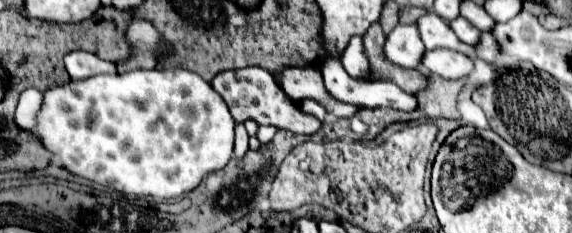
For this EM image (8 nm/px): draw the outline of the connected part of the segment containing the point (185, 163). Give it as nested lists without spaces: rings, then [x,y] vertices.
[[[184,68],[132,70],[114,76],[92,76],[44,92],[38,124],[32,130],[72,174],[130,196],[176,198],[194,190],[202,178],[232,158],[234,118],[222,96],[196,72]]]

